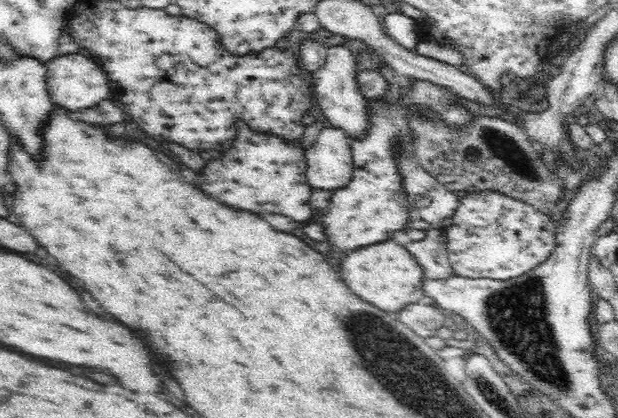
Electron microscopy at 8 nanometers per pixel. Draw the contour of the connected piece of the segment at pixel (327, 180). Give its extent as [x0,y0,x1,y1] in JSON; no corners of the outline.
[303,124,351,190]

